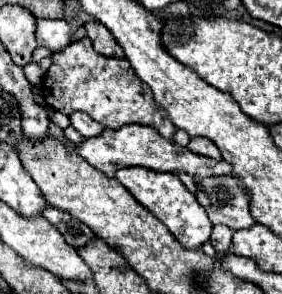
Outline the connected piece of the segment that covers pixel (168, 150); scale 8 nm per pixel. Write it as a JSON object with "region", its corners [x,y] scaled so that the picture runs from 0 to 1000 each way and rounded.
{"region":[[[454,422],[426,442],[376,435],[362,463],[312,469],[277,497],[277,524],[340,578],[369,585],[383,605],[411,592],[426,571],[454,565],[504,565],[553,585],[610,585],[610,578],[652,578],[695,612],[716,612],[730,599],[759,599],[766,551],[752,537],[723,537],[709,524],[681,524],[660,497],[631,497],[617,476],[596,476],[560,456],[560,442],[539,442],[539,429],[496,429],[496,422]]]}

